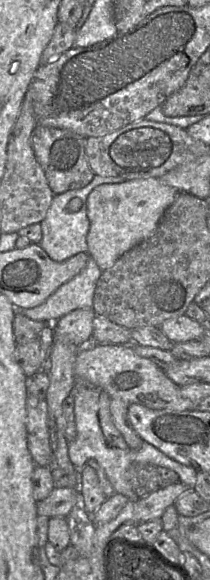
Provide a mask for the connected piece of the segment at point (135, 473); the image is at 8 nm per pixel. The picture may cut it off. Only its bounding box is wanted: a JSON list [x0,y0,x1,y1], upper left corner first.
[125,461,180,498]

